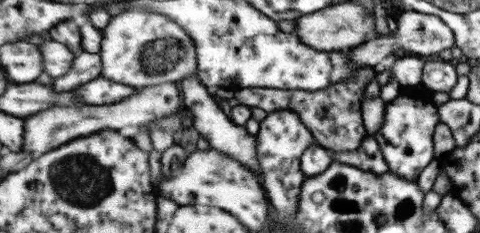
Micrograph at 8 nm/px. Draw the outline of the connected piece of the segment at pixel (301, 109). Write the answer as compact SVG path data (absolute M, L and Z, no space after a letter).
M361 67L354 74L350 74L344 82L336 82L334 86L326 86L322 90L314 90L315 92L258 88L258 90L239 89L235 96L240 102L239 105L260 107L268 113L290 110L298 116L298 120L312 134L314 142L322 148L329 152L354 152L360 146L362 138L368 136L363 127L359 99L374 74L372 67Z

